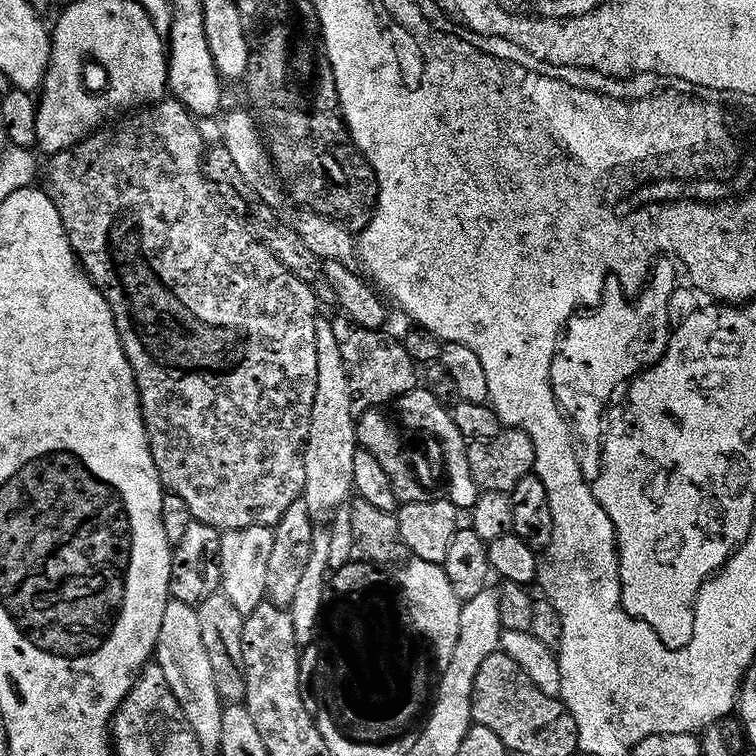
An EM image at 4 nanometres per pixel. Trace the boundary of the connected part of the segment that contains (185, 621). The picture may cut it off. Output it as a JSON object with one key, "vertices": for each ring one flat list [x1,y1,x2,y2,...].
{"vertices":[[177,600,168,603,154,656,162,674,166,674,170,690,180,699,188,727,196,733,205,753,215,753,222,742,222,714,226,704,220,699,218,690,209,676,206,645,202,642,202,629,193,605]]}

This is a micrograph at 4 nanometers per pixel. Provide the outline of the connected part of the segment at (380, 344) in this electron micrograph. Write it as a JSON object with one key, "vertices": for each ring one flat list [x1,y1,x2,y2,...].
{"vertices":[[338,316,331,323,338,341,344,372,347,374,350,410,357,420,366,412,383,407,390,400,397,401,419,385,420,380,409,352,384,330,358,328,345,316]]}

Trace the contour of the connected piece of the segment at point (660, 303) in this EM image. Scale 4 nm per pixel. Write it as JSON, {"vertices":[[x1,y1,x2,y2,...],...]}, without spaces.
{"vertices":[[664,258,655,265,646,287,639,293,637,304,631,304,624,288,615,279,609,279,598,303,587,314,577,314,568,321,562,339,552,360,552,389,561,409,566,413,573,429,585,440,592,444,601,439,602,417,605,415,604,403,612,396,612,391,621,384,640,375,660,361,668,349,670,339,670,324,668,328,668,307,672,304,672,291,676,288,677,265,671,259]]}

